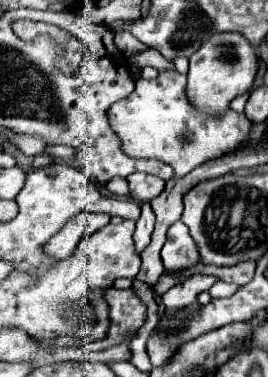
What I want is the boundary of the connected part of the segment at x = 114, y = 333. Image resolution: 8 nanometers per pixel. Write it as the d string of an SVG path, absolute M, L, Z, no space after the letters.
M112 288L108 290L106 300L110 304L112 320L108 336L104 340L88 344L88 350L106 350L114 344L130 344L148 320L148 306L138 298L134 288Z

